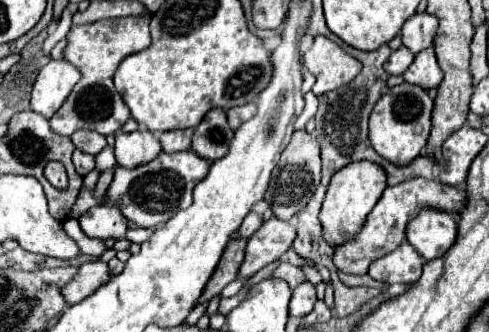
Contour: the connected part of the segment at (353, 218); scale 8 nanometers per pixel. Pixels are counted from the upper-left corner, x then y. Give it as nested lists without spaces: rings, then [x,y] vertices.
[[[358,160],[338,170],[334,178],[330,180],[330,186],[320,210],[320,222],[322,222],[326,242],[330,242],[332,246],[338,246],[344,240],[352,238],[362,228],[362,222],[366,220],[370,210],[376,206],[384,188],[386,188],[386,172],[382,166],[374,162]]]

